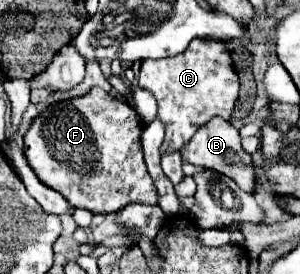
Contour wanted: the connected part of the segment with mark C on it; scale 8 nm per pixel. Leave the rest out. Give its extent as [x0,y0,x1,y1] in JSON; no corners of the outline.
[138,37,238,153]

